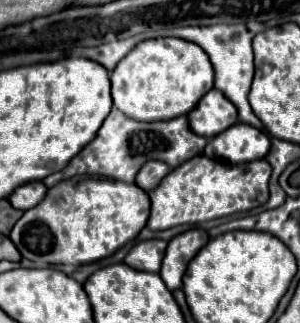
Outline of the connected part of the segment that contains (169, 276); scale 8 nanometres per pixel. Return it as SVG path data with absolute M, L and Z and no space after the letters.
M189 229L169 241L163 267L159 271L167 289L173 291L181 287L181 279L189 261L201 251L201 247L205 247L207 241L209 241L209 235L203 229Z

